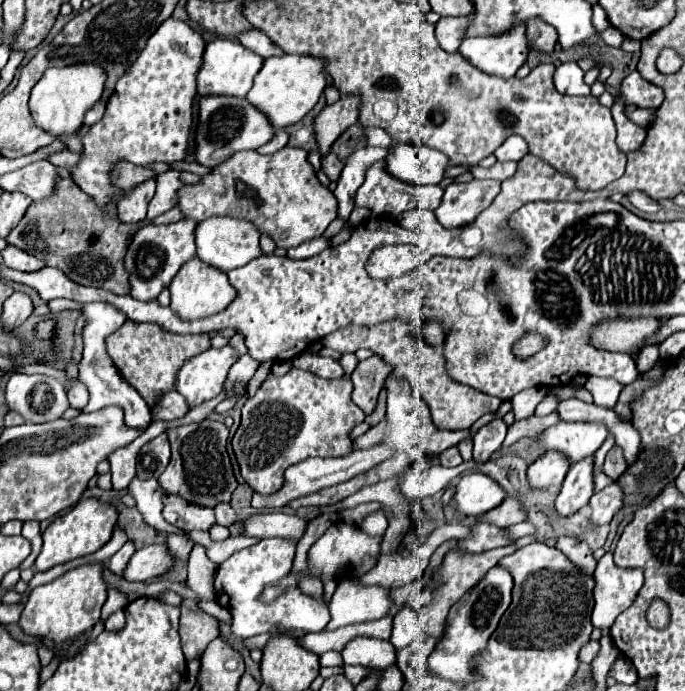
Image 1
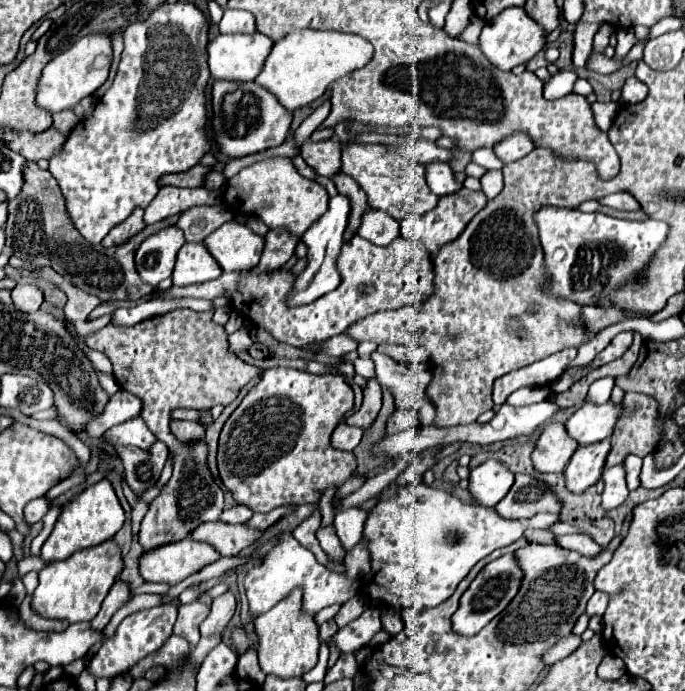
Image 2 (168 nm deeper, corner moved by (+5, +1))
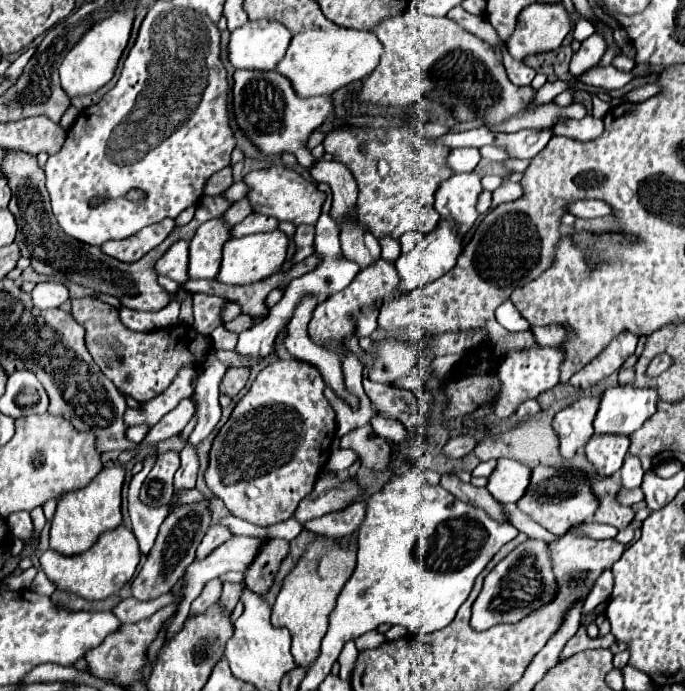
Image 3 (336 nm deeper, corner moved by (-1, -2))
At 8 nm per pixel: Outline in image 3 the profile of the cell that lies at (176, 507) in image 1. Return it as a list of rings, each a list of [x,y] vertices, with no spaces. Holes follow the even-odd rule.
[[[270,539],[266,547],[258,553],[258,559],[254,559],[252,567],[246,571],[246,587],[256,595],[266,595],[274,583],[274,575],[282,563],[282,559],[288,555],[290,543],[284,539]]]

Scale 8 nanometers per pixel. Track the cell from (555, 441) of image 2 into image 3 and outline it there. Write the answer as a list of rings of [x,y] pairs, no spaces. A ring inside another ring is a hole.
[[[600,395],[580,397],[554,417],[554,431],[560,439],[562,457],[574,457],[576,449],[584,447],[594,435],[594,417],[600,405]]]

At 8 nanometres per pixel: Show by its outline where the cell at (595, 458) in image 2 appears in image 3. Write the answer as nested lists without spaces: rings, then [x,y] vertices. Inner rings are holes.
[[[606,433],[606,435],[592,435],[592,439],[586,443],[586,457],[592,461],[602,475],[614,475],[628,455],[630,437],[618,435],[618,433]]]

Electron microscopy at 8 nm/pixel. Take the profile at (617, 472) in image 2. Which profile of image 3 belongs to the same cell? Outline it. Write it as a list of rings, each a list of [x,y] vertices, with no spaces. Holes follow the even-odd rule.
[[[628,455],[626,461],[624,461],[624,467],[622,467],[624,489],[636,489],[636,487],[640,487],[642,477],[644,477],[644,469],[640,465],[640,459],[634,457],[634,455]]]

